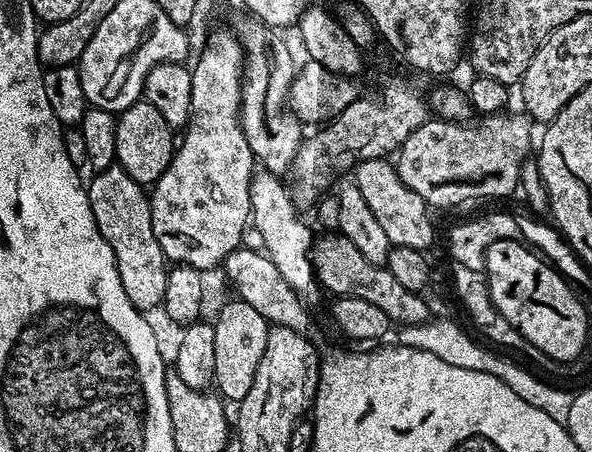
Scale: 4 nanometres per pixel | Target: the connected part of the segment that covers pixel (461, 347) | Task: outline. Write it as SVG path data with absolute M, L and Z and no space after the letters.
M429 320L413 326L401 325L399 330L399 345L422 348L422 352L432 352L434 356L438 356L438 360L446 360L446 364L454 364L458 368L474 368L474 372L490 372L494 376L498 376L498 380L510 384L510 388L514 388L514 392L518 392L518 396L522 396L522 400L526 400L526 404L534 404L534 408L542 408L542 412L546 412L546 416L567 423L572 403L572 394L569 391L559 390L558 387L551 386L550 383L543 382L540 378L535 378L530 371L523 370L518 363L503 358L503 356L508 357L503 353L497 352L487 345L479 346L458 323Z

